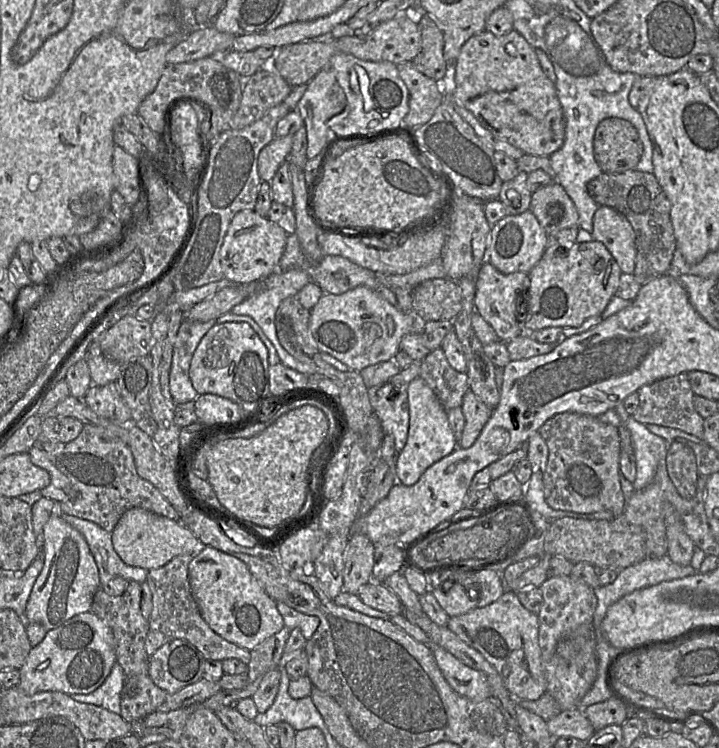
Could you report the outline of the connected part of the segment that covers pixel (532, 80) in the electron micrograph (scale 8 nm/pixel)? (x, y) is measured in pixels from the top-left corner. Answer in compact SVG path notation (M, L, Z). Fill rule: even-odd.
M484 30L471 36L462 46L454 63L454 81L452 100L470 111L499 140L534 156L549 157L562 147L565 120L555 84L543 72L535 49L517 31L495 36Z

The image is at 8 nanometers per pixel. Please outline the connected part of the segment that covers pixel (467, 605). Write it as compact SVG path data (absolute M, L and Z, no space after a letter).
M456 581L441 582L431 590L441 607L452 616L465 614L478 607L478 596Z

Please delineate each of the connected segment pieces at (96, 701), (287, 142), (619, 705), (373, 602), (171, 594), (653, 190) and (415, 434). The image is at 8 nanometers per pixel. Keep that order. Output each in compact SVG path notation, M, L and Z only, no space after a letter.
M115 662L103 684L89 694L70 695L75 701L92 704L116 714L121 712L121 698L126 676L122 667Z
M292 136L275 138L259 153L257 165L262 181L270 183L277 170L290 155Z
M613 694L612 697L603 702L584 708L583 713L595 731L598 731L609 725L622 726L630 717L630 707L618 694Z
M371 580L357 592L360 600L388 615L402 614L404 607L396 594L382 582Z
M193 555L174 557L166 565L149 570L146 583L152 595L152 612L149 616L150 631L163 633L168 639L186 640L194 645L206 660L238 659L246 664L251 660L250 651L241 648L215 633L203 619L191 593L188 568Z
M629 170L620 174L602 172L602 174L587 184L587 191L598 205L613 208L621 213L633 227L637 251L633 275L636 280L643 285L656 277L668 273L677 243L670 216L671 203L653 173L645 173L637 170Z
M417 377L408 383L407 393L409 404L408 435L405 446L397 456L395 470L397 482L410 486L419 480L429 466L452 453L458 447L458 443L450 427L447 410L422 378Z

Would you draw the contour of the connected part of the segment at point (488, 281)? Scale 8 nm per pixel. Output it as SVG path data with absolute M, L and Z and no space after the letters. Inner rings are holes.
M487 261L481 265L476 278L476 312L495 330L501 342L507 343L521 335L533 338L535 331L523 331L523 323L516 316L516 298L521 291L528 292L529 286L529 273L503 274Z

